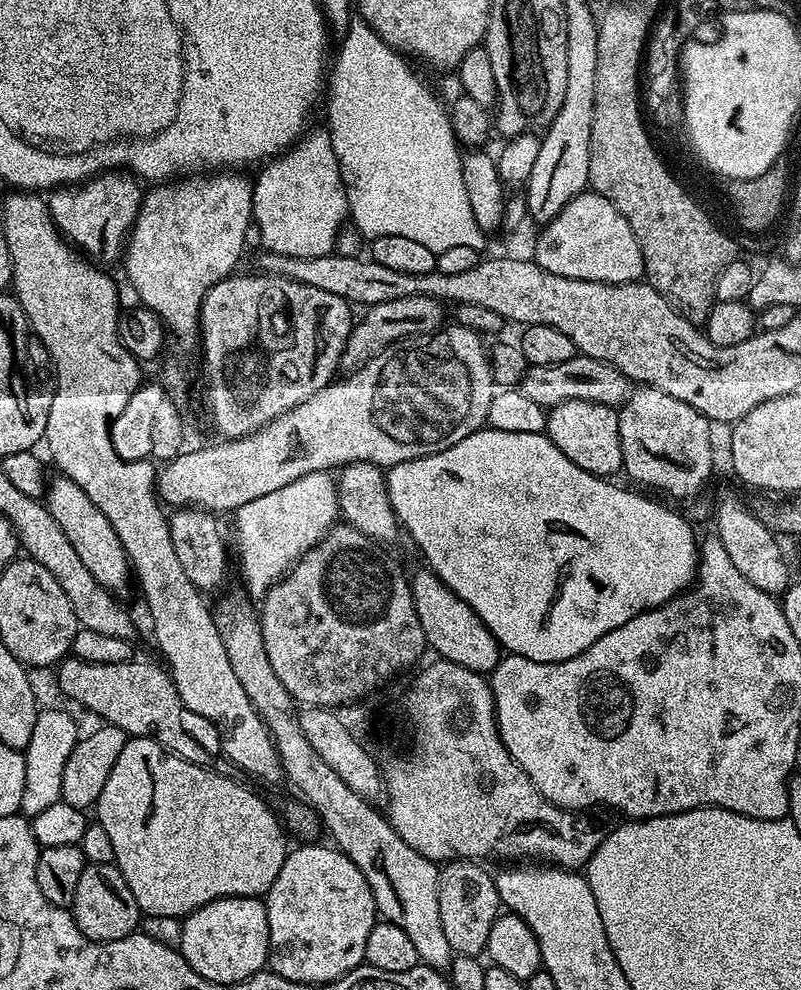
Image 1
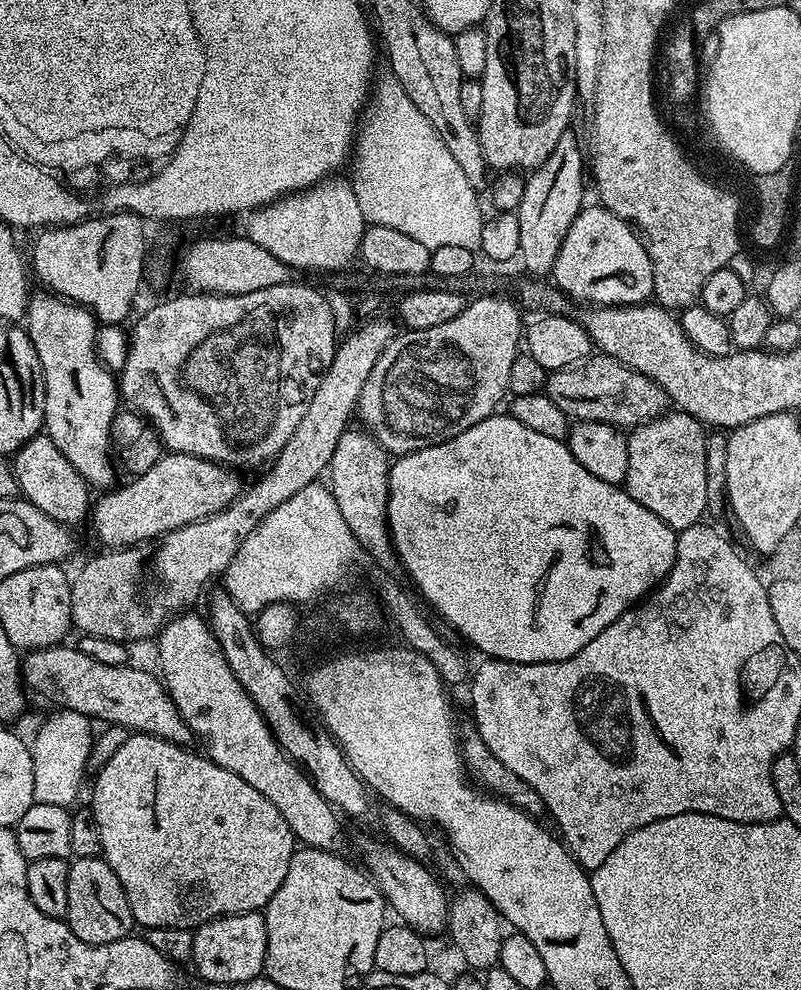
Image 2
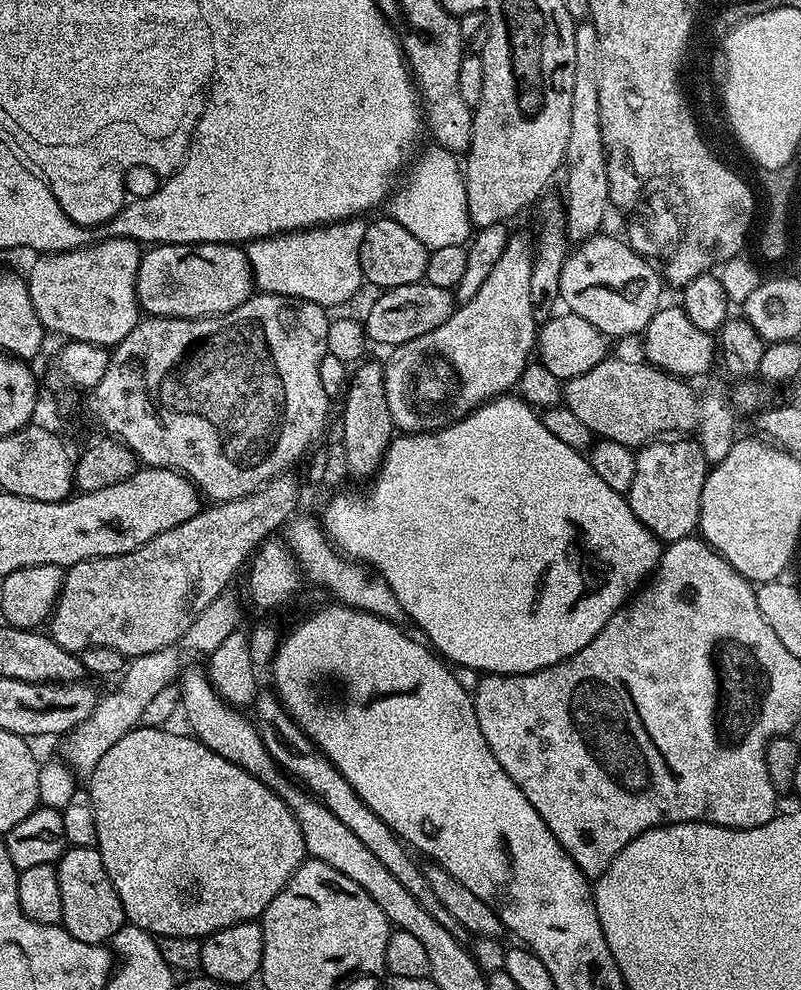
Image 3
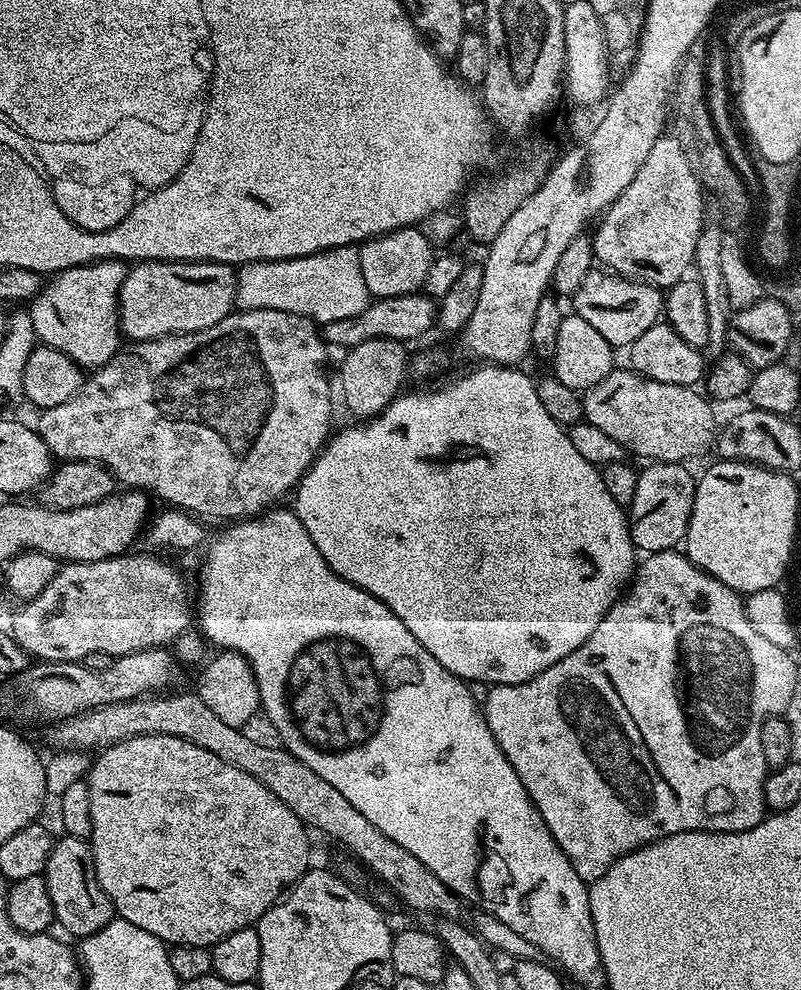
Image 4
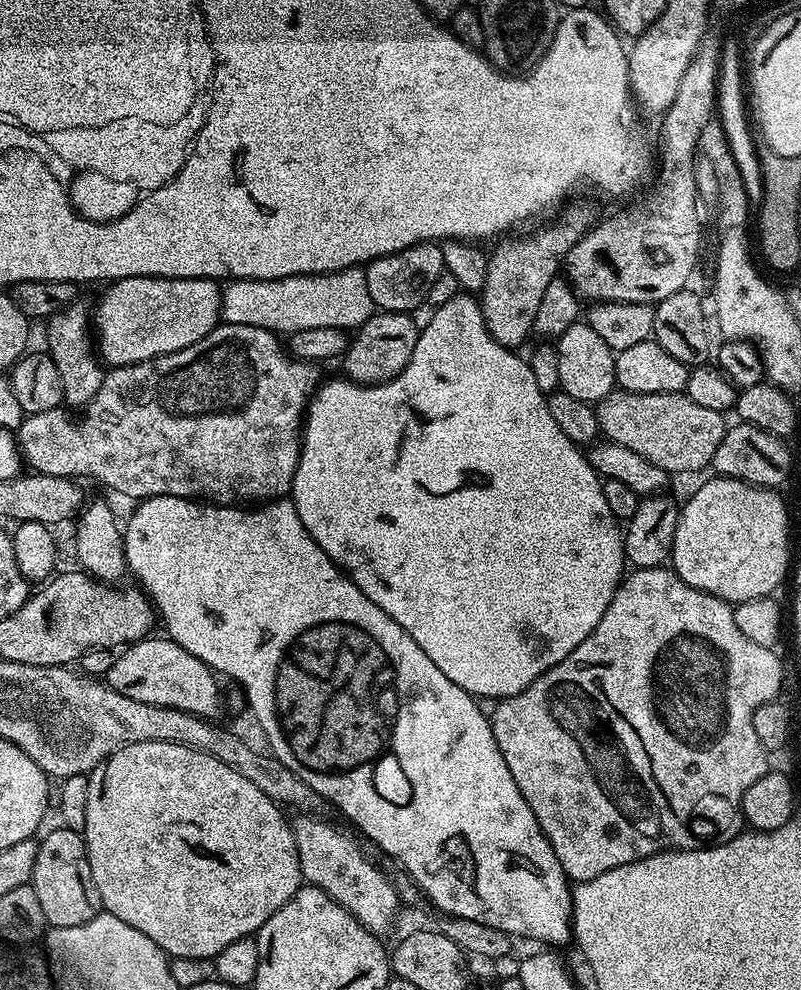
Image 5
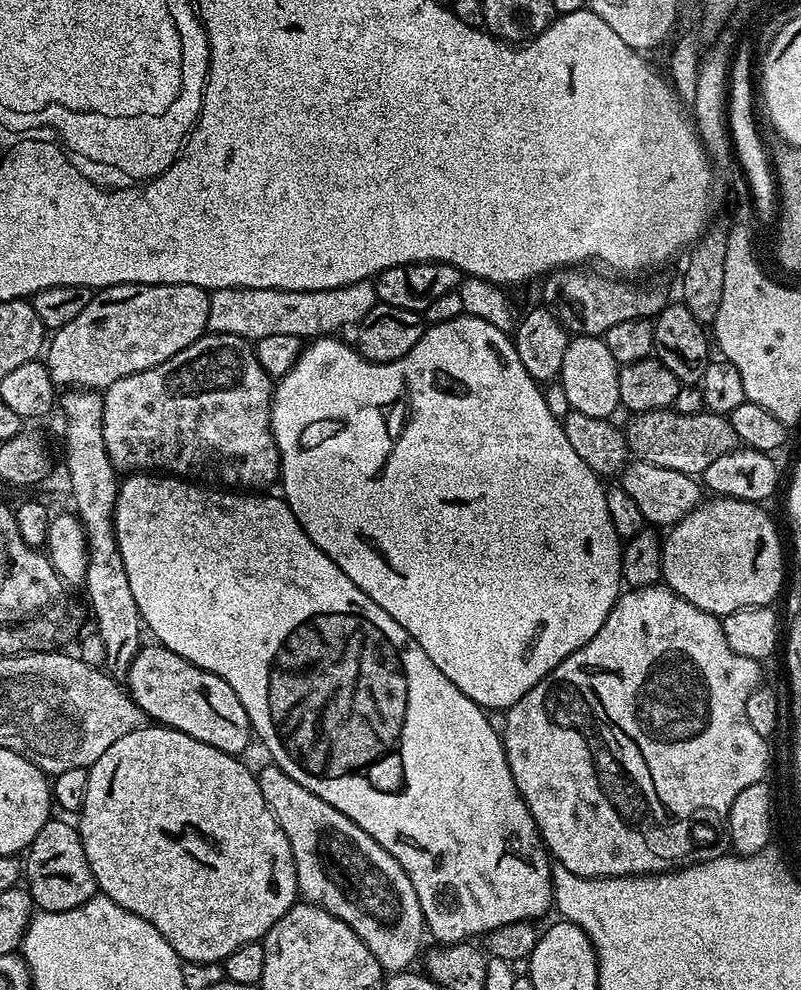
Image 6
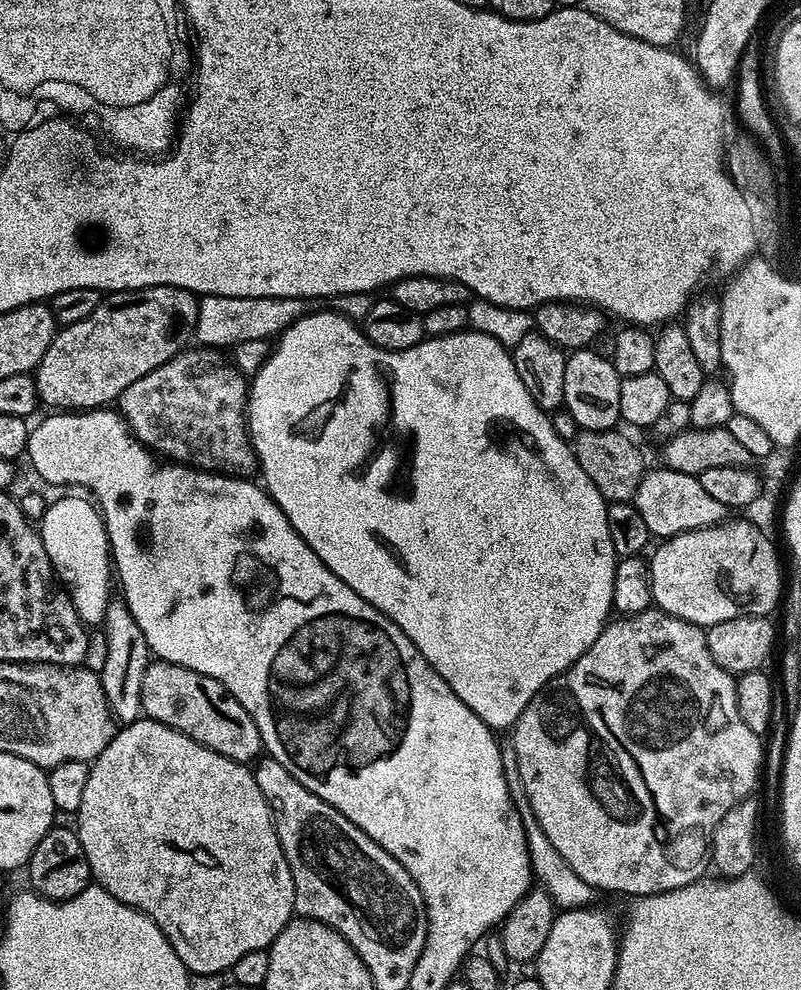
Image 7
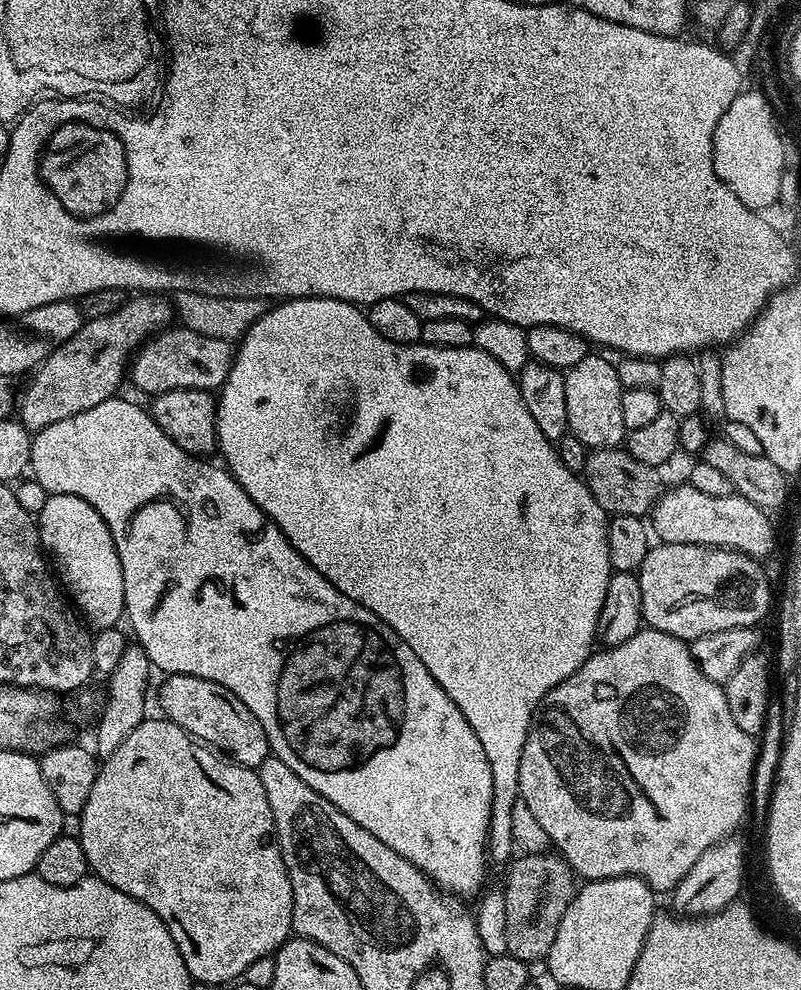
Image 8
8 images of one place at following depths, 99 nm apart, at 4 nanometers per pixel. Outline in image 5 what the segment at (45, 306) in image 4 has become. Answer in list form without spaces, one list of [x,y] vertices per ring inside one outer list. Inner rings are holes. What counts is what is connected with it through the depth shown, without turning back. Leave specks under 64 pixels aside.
[[[77,302],[72,304],[66,310],[62,310],[56,316],[47,321],[48,327],[48,348],[52,361],[58,366],[58,374],[62,378],[62,390],[64,391],[64,404],[69,409],[83,409],[98,394],[98,386],[102,386],[104,381],[105,369],[98,359],[97,349],[94,347],[93,337],[90,335],[90,312],[82,306],[83,303]]]

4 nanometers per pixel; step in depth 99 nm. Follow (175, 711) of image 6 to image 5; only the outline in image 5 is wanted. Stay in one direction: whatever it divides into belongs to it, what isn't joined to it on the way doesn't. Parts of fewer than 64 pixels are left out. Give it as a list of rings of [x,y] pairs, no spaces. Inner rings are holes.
[[[149,635],[145,639],[129,643],[113,659],[106,682],[118,694],[134,698],[134,702],[150,702],[150,706],[170,706],[174,710],[186,710],[213,722],[224,712],[224,696],[220,693],[221,681],[206,662],[194,658],[190,650],[182,650],[178,642],[163,635]]]

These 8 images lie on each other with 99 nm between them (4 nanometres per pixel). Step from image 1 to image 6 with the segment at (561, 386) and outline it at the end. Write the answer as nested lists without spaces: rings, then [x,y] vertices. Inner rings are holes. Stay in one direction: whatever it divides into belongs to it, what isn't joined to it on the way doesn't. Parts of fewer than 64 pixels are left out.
[[[659,408],[653,412],[638,412],[631,417],[626,435],[628,437],[628,451],[635,459],[645,460],[654,466],[666,466],[666,470],[678,470],[682,474],[696,478],[714,462],[714,458],[722,458],[722,454],[737,447],[738,441],[734,434],[734,426],[730,426],[727,416],[719,416],[717,412],[695,412],[682,414],[672,408]]]

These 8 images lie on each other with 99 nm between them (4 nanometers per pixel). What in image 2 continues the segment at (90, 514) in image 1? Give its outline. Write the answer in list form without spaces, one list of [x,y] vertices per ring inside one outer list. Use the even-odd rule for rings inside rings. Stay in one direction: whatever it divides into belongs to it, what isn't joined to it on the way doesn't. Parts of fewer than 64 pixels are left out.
[[[46,434],[31,436],[10,460],[12,472],[16,475],[19,495],[29,500],[42,514],[54,518],[60,524],[75,526],[89,519],[90,485],[70,466],[66,454],[54,446],[52,439]]]

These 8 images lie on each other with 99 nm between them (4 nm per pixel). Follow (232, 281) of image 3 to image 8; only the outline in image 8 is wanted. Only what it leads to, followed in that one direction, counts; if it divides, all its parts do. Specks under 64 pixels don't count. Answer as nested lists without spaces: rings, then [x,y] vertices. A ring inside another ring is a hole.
[[[136,294],[133,298],[125,299],[124,304],[114,314],[93,316],[85,319],[83,326],[70,338],[70,342],[62,342],[45,358],[40,367],[31,373],[32,381],[28,384],[24,396],[18,400],[18,419],[29,432],[41,432],[54,422],[62,422],[62,418],[70,418],[74,414],[82,414],[82,410],[90,410],[90,406],[98,406],[98,402],[106,402],[111,396],[121,390],[120,383],[126,380],[126,365],[130,357],[139,349],[145,340],[151,340],[158,332],[163,332],[174,320],[174,308],[160,294]]]

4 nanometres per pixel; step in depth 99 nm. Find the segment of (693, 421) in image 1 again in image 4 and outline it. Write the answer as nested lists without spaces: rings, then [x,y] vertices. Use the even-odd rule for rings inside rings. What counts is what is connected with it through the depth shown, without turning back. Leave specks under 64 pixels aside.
[[[652,462],[647,467],[638,475],[638,490],[634,490],[634,498],[626,512],[632,544],[644,554],[671,552],[683,545],[684,536],[688,533],[696,480],[684,469],[687,467],[683,463]]]

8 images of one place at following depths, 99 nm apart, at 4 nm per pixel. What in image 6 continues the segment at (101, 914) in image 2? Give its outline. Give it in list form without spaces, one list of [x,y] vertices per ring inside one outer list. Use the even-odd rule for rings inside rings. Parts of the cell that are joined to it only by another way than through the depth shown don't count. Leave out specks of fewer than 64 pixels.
[[[50,818],[38,830],[34,842],[26,849],[26,891],[32,896],[33,905],[42,912],[74,910],[82,902],[97,895],[96,879],[90,870],[86,850],[82,846],[77,825]]]

